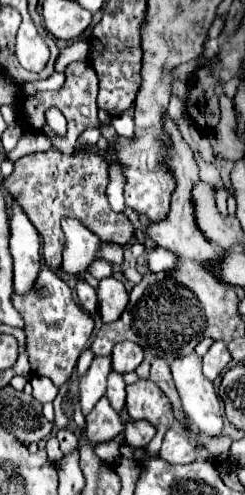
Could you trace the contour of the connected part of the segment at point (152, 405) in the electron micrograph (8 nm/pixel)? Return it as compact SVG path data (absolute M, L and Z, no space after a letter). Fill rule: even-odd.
M137 380L135 384L127 386L127 406L125 408L131 418L149 420L157 428L155 438L147 446L147 452L151 456L157 456L165 432L175 422L169 398L157 388L157 384L153 384L153 380Z

